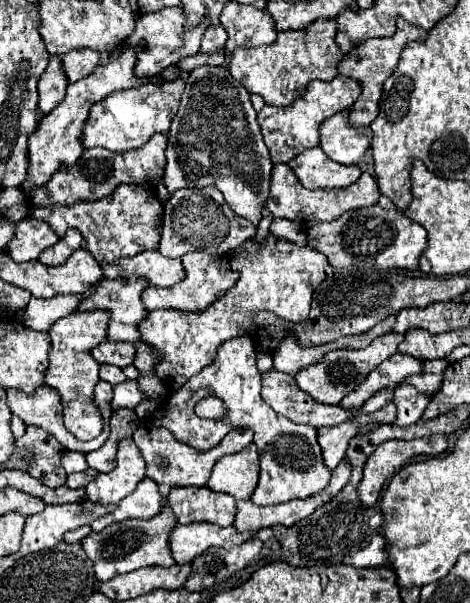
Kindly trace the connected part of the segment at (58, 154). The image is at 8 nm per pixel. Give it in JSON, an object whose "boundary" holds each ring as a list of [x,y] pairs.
{"boundary":[[[126,48],[120,58],[110,58],[106,64],[100,64],[88,78],[82,78],[76,84],[68,84],[66,98],[50,114],[40,118],[38,128],[28,138],[26,178],[18,186],[18,190],[26,198],[32,196],[34,188],[46,186],[48,180],[52,178],[52,174],[62,168],[62,164],[64,164],[64,168],[72,168],[74,162],[80,158],[80,154],[84,152],[84,148],[80,146],[80,128],[84,126],[84,122],[88,118],[88,110],[92,104],[96,104],[100,98],[104,98],[116,90],[128,90],[132,86],[144,84],[138,78],[134,78],[134,74],[132,74],[134,60],[136,60],[136,50]]]}

